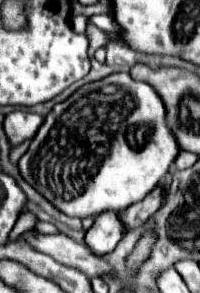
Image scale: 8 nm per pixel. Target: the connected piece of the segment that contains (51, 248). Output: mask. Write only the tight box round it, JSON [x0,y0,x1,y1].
[21,229,111,277]

